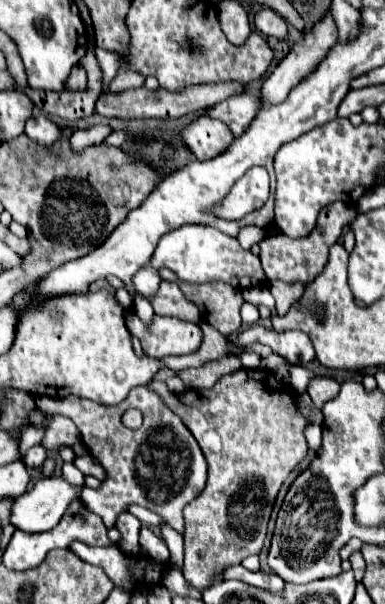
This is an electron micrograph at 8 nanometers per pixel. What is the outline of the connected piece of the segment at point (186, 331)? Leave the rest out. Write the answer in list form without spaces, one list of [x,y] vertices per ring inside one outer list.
[[[129,310],[125,322],[127,330],[143,342],[147,354],[193,354],[199,350],[203,340],[201,328],[197,324],[169,316],[153,316],[149,324],[143,324],[139,316]]]

